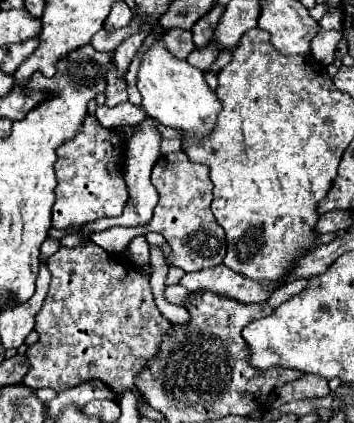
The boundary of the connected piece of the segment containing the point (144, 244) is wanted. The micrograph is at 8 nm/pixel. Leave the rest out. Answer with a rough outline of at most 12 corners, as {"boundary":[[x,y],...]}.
{"boundary":[[145,235],[128,245],[132,261],[138,266],[150,262],[149,244]]}

